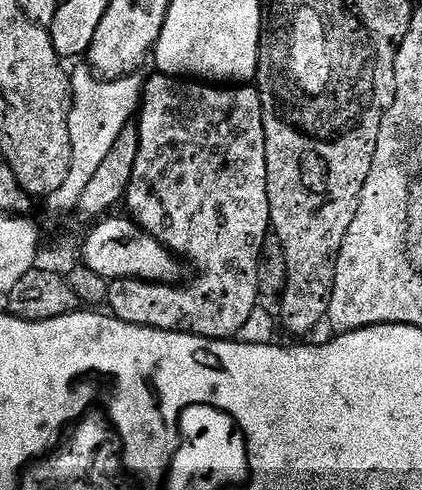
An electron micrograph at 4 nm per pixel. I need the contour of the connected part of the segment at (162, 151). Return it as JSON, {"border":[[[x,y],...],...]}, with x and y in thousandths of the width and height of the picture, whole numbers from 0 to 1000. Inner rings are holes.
{"border":[[[377,147],[363,153],[344,165],[327,218],[327,322],[308,351],[301,435],[315,453],[377,494],[464,494],[464,551],[474,561],[457,576],[434,580],[277,567],[256,578],[251,624],[273,647],[320,665],[358,673],[431,673],[481,690],[550,694],[566,684],[592,637],[611,631],[611,522],[645,459],[630,376],[621,204],[597,171],[533,180],[472,163],[400,159]]]}

